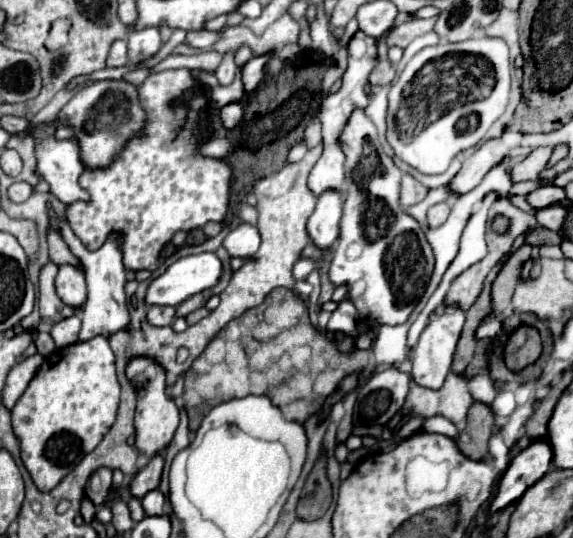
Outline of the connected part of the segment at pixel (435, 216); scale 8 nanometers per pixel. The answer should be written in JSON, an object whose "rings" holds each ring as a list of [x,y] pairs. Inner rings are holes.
{"rings":[[[436,203],[434,207],[430,207],[428,209],[428,223],[430,223],[430,227],[442,225],[448,219],[448,213],[450,213],[448,203]]]}

